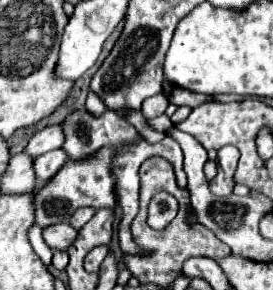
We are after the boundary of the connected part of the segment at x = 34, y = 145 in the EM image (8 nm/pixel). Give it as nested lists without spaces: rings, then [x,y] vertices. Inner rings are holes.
[[[52,125],[52,127],[46,127],[42,131],[38,131],[26,145],[24,153],[32,155],[32,157],[38,157],[42,153],[48,153],[52,149],[60,149],[64,141],[64,135],[62,135],[62,125]]]

